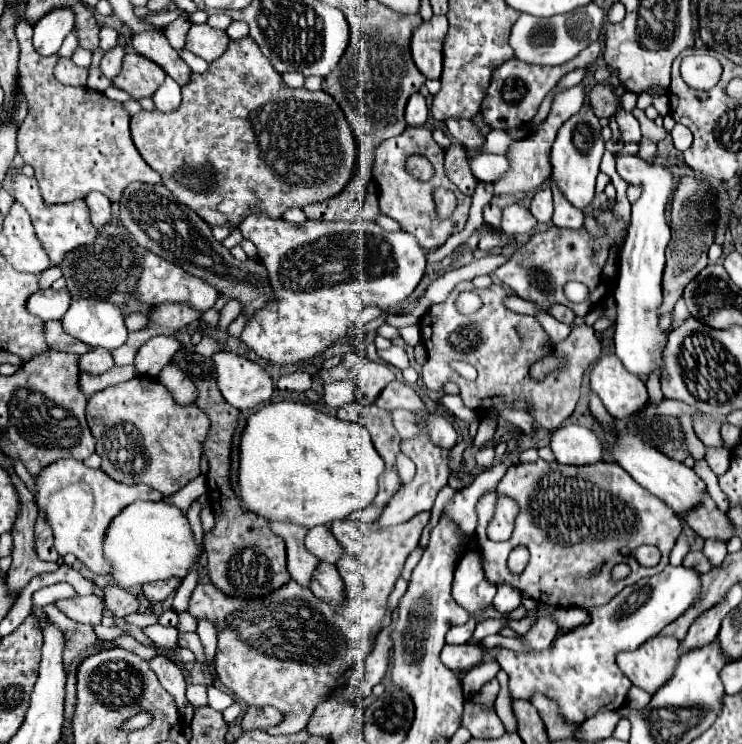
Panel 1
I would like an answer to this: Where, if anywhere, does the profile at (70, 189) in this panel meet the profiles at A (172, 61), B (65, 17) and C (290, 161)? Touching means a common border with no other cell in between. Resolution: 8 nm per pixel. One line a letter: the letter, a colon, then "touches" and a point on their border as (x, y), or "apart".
A: apart
B: touches (36, 50)
C: touches (139, 153)

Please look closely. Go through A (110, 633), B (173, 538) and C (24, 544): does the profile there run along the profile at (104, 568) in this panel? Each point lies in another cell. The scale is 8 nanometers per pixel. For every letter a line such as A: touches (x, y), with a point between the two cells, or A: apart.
A: apart
B: touches (112, 521)
C: touches (36, 502)

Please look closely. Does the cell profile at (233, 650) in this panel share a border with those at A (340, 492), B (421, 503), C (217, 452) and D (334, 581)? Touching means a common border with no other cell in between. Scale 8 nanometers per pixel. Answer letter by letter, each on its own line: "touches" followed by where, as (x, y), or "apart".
A: touches (338, 519)
B: touches (402, 522)
C: touches (246, 597)
D: touches (327, 600)

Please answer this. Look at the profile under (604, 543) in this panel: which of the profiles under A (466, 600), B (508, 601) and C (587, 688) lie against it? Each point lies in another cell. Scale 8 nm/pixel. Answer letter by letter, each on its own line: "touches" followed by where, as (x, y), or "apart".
A: touches (483, 568)
B: touches (510, 586)
C: touches (626, 586)

